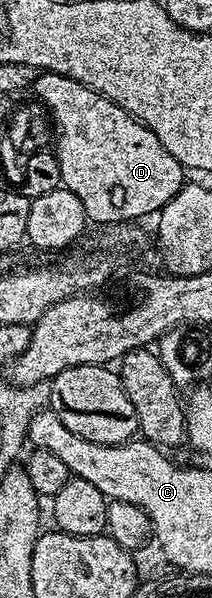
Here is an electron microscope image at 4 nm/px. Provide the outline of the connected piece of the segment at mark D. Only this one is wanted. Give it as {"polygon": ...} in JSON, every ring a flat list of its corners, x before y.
{"polygon":[[46,70,36,75,33,90,43,99,42,107,53,121,53,132,55,130,59,135,53,151,61,166,62,187,81,198,81,206,85,206,85,214,92,225,114,226,139,222,142,216,154,217,183,189,183,164,177,162,177,158,173,158,173,154,169,154,165,146,161,146,161,138,157,138,153,130,149,130,137,117,130,116,124,108,117,106,117,102,105,98,97,90,73,78]]}

